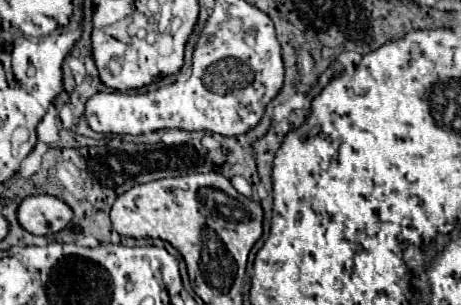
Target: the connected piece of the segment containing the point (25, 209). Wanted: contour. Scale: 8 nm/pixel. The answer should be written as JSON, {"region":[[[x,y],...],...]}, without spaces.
{"region":[[[53,195],[25,197],[17,209],[19,225],[33,235],[59,233],[71,219],[71,207]]]}

